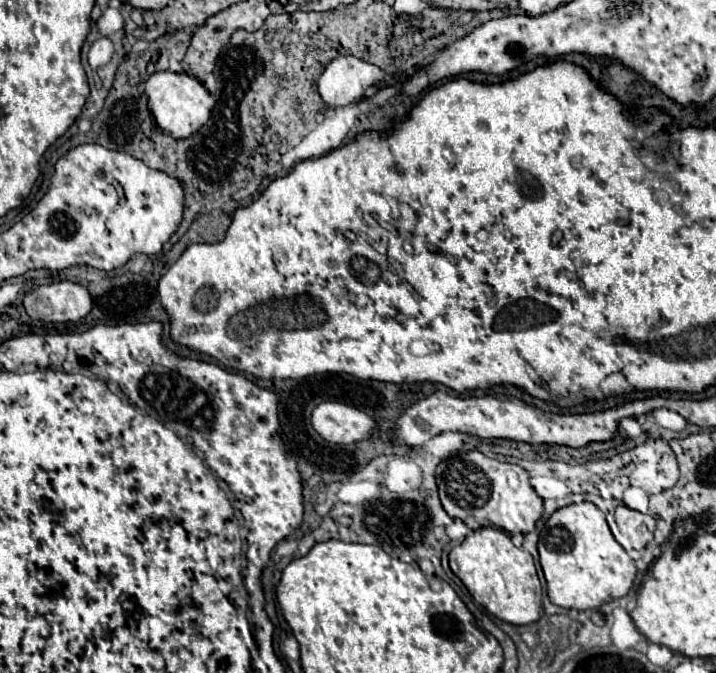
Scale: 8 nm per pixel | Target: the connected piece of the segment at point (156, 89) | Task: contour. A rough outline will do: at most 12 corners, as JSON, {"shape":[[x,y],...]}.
{"shape":[[154,72],[144,92],[156,126],[188,138],[214,96],[188,72]]}

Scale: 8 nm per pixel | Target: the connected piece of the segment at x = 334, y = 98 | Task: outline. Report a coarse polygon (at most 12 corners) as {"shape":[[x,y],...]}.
{"shape":[[354,56],[332,60],[318,80],[328,106],[344,106],[390,78]]}

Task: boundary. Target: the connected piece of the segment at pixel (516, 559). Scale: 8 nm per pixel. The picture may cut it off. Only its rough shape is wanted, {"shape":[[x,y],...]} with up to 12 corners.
{"shape":[[498,528],[450,550],[450,568],[496,618],[542,612],[534,560]]}

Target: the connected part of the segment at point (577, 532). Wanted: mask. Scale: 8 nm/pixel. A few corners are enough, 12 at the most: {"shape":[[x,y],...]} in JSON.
{"shape":[[592,502],[556,510],[538,540],[550,602],[626,596],[636,564]]}

